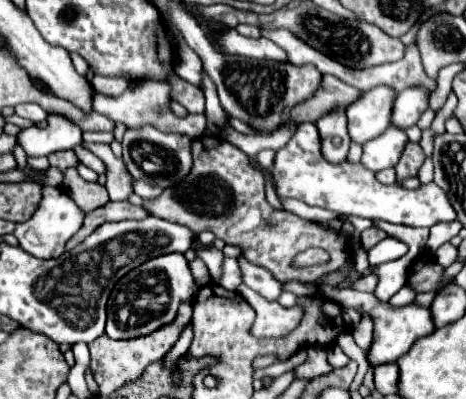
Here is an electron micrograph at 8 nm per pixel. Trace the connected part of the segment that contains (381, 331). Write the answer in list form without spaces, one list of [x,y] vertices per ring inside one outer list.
[[[321,285],[319,287],[321,295],[327,297],[327,299],[333,299],[337,301],[341,307],[355,307],[357,311],[367,311],[369,317],[373,319],[373,345],[371,345],[371,351],[369,351],[369,361],[371,365],[381,365],[381,363],[393,363],[397,361],[399,357],[403,357],[407,353],[407,349],[419,339],[419,337],[425,337],[429,333],[435,331],[435,325],[433,325],[433,319],[429,317],[429,307],[423,307],[419,303],[411,303],[411,305],[405,305],[405,307],[393,307],[389,303],[381,303],[373,293],[363,293],[363,291],[353,291],[349,287],[343,287],[339,289],[337,285]]]

